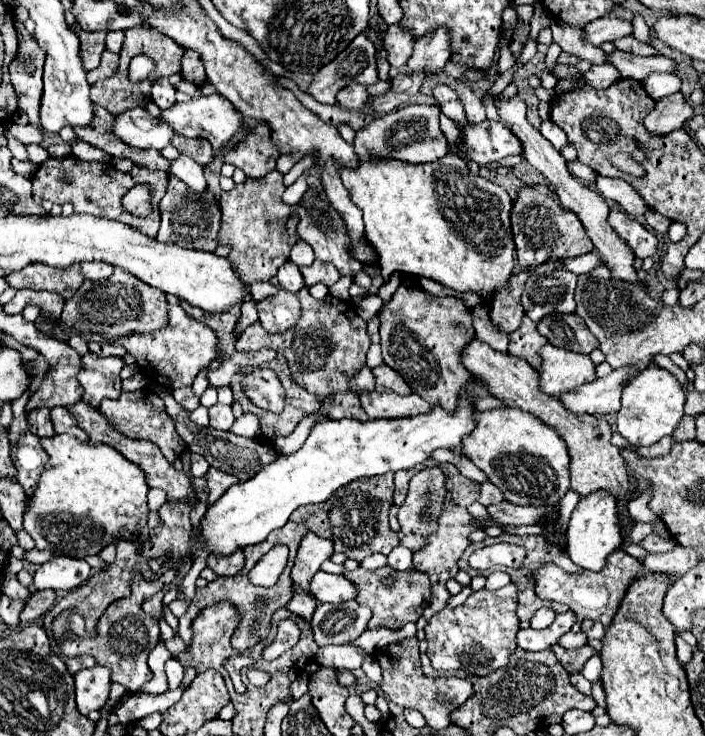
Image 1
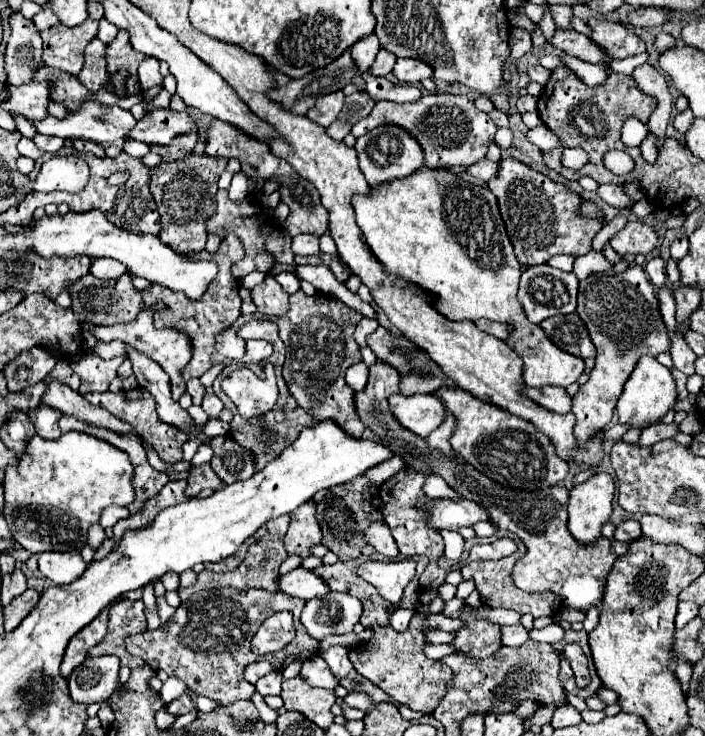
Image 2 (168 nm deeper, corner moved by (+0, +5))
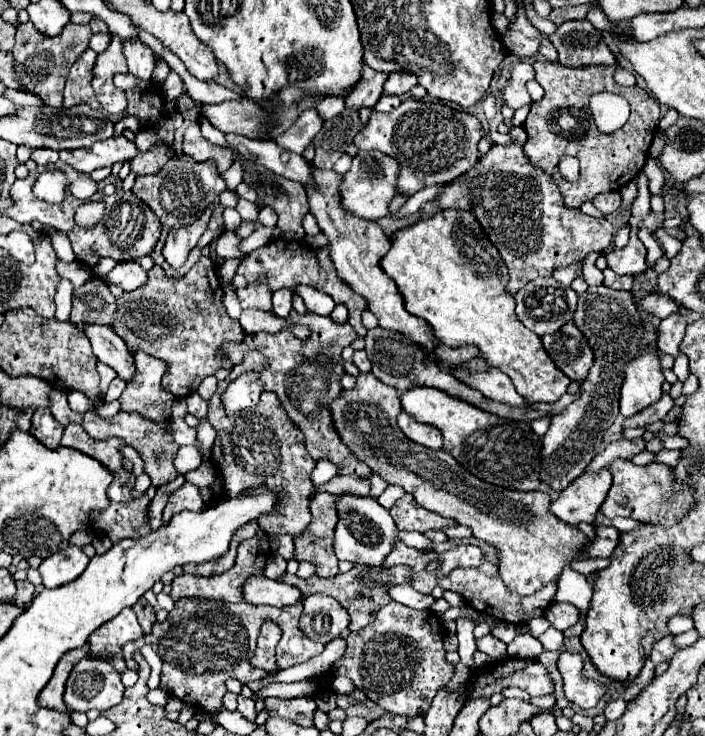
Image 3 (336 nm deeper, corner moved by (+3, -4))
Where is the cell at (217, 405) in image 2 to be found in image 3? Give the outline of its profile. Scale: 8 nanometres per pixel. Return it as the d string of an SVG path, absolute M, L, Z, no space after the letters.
M190 393L186 397L186 405L188 405L188 413L192 413L194 417L198 417L198 419L204 419L206 417L208 405L206 405L206 401L198 393Z

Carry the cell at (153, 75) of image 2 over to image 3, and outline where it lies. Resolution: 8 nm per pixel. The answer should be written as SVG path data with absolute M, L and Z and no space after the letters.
M122 43L122 53L128 63L128 71L144 81L150 81L152 69L156 65L154 53L144 43Z

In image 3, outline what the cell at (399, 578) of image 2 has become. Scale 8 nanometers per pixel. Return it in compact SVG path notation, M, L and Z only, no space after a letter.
M390 601L386 607L382 607L376 615L376 619L366 625L362 631L348 635L348 649L342 659L334 665L334 675L348 677L356 689L364 691L370 701L380 705L382 709L390 711L392 715L424 715L434 699L434 695L450 681L454 673L454 665L446 661L446 649L444 649L444 627L432 611L416 611L406 605L400 605L396 601Z

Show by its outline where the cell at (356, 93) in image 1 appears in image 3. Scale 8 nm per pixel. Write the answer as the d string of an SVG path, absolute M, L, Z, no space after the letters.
M306 109L306 111L294 121L294 125L292 125L286 133L274 137L274 141L276 141L282 149L290 149L290 151L294 151L294 153L302 153L302 151L306 149L306 145L314 139L314 135L316 135L320 129L322 129L322 119L318 117L316 109Z

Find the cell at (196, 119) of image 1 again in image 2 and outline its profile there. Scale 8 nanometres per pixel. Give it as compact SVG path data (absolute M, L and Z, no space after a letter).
M153 108L137 122L137 126L129 132L129 138L141 140L147 144L169 144L175 136L181 136L187 132L197 132L195 116L191 116L189 112L177 112L173 108Z

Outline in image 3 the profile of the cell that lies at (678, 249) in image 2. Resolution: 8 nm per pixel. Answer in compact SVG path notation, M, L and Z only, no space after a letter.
M663 227L659 228L654 235L656 235L656 239L660 241L660 245L662 245L662 249L664 249L664 255L666 255L668 259L672 259L672 257L680 251L682 243L680 243L676 237L668 235Z

